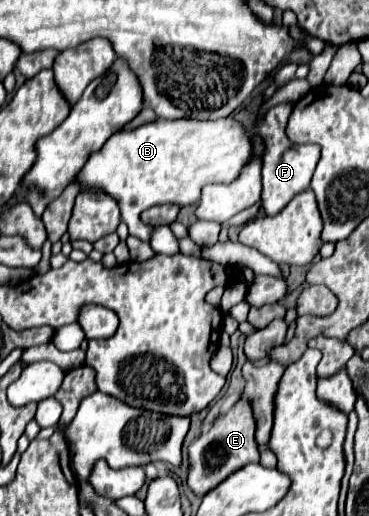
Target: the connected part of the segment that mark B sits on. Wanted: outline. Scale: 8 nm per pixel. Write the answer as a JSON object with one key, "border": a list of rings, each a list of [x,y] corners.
{"border":[[[232,117],[216,121],[156,119],[108,139],[96,155],[90,155],[74,181],[80,183],[80,191],[108,193],[118,203],[130,235],[148,241],[153,227],[141,221],[142,211],[164,203],[192,205],[200,199],[204,185],[236,179],[250,161],[252,145],[244,131]]]}

